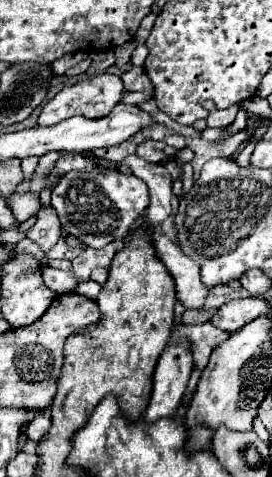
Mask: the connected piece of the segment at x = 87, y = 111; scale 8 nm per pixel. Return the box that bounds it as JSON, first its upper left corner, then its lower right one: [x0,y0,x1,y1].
[39,74,123,126]

